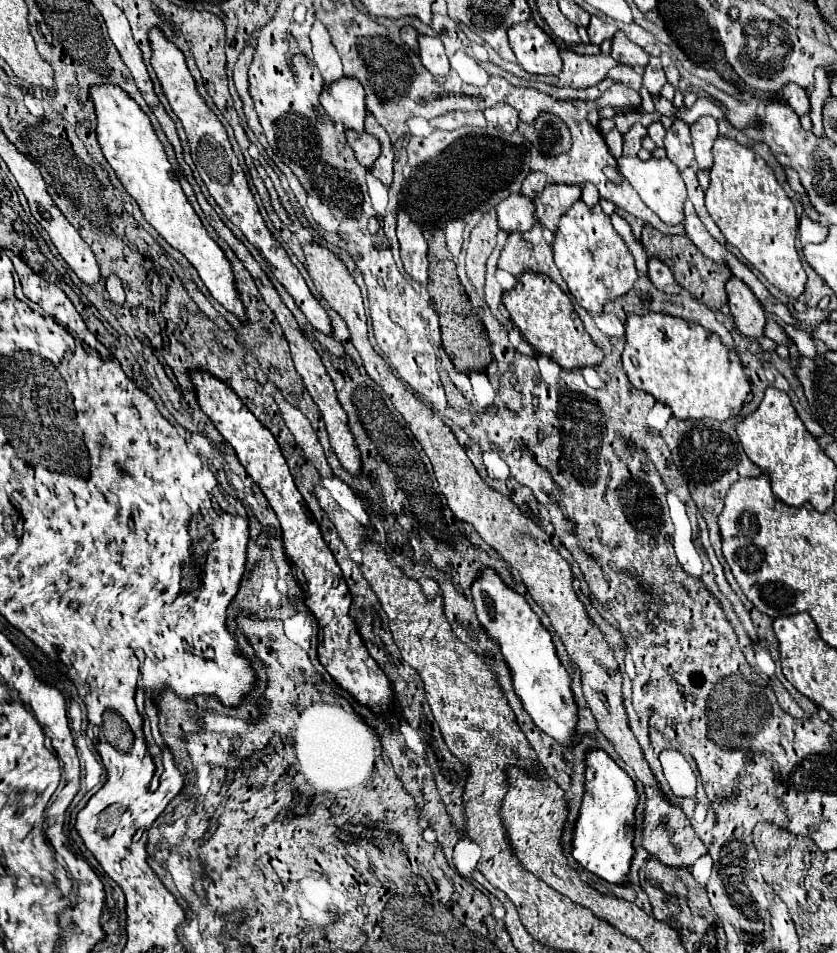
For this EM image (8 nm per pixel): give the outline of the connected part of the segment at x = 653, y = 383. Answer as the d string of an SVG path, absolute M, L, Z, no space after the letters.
M647 313L647 315L627 315L625 321L625 351L623 351L623 369L627 379L635 389L641 389L653 395L659 403L671 407L673 417L677 419L733 419L745 401L753 399L751 383L743 371L743 365L735 351L729 351L715 333L709 333L701 325L687 323L685 319L665 315L665 313Z

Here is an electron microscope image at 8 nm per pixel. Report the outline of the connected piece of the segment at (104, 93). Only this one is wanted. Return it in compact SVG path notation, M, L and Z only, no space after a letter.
M101 83L101 85L93 85L89 91L97 113L97 143L107 163L113 167L121 185L137 201L147 223L173 249L181 251L189 259L189 263L197 269L199 277L203 279L215 301L219 301L227 311L235 313L239 319L245 321L245 309L233 285L231 263L225 259L219 245L207 235L201 219L197 217L195 209L187 201L173 173L173 167L163 151L163 145L151 127L149 117L141 111L137 101L131 99L129 93L119 85Z

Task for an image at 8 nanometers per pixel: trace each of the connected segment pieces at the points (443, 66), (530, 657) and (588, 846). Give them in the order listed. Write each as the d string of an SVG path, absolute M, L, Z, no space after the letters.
M419 35L419 57L423 67L437 77L445 77L449 73L449 61L443 49L443 43L437 37Z
M483 567L471 585L475 613L485 629L487 637L499 645L507 667L511 671L513 687L523 707L531 715L533 723L551 735L555 741L567 745L577 721L577 707L571 693L571 679L555 655L555 645L551 635L541 625L539 617L533 613L529 603L513 591L491 567Z
M585 751L585 795L573 829L573 859L609 883L625 883L633 857L633 819L637 791L631 777L603 751Z

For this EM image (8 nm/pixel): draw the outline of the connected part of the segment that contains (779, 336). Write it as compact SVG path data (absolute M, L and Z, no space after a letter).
M771 317L767 319L767 325L765 325L765 335L769 337L769 339L773 339L775 343L779 343L779 345L785 345L785 347L789 347L789 345L793 345L793 339L783 331L783 327L781 325L777 325Z

